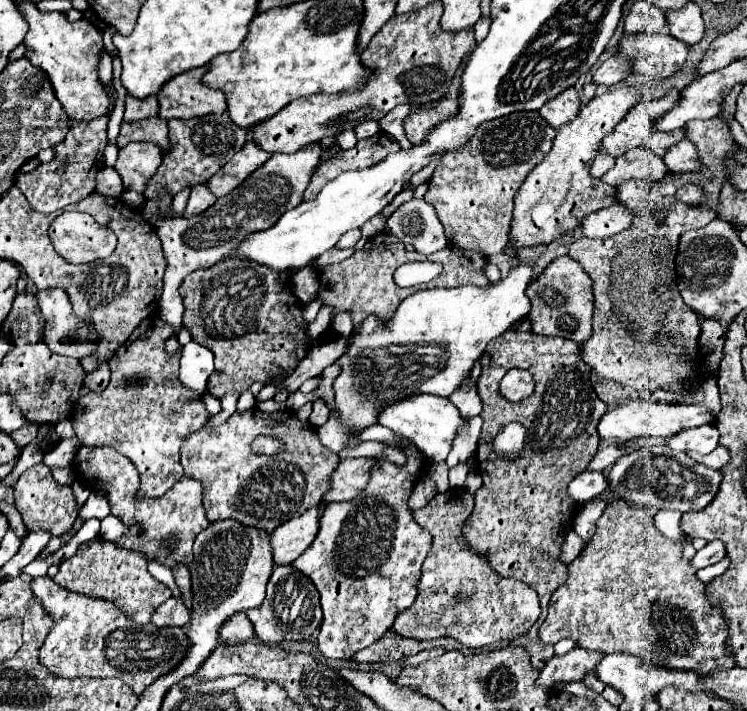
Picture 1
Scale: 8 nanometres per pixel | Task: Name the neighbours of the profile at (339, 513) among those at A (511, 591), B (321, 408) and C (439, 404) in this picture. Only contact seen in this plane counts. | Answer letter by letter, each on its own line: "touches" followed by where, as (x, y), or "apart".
A: touches (420, 568)
B: apart
C: touches (417, 448)

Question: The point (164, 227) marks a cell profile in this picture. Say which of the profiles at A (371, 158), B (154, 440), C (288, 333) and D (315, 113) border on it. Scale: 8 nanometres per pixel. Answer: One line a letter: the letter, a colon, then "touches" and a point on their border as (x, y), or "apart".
A: touches (311, 177)
B: touches (169, 337)
C: touches (182, 282)
D: touches (295, 151)

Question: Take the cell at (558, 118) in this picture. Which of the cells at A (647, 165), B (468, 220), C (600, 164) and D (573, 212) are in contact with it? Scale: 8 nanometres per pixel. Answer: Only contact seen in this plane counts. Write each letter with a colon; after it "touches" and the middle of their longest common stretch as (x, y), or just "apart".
A: apart
B: touches (546, 120)
C: apart
D: touches (571, 119)

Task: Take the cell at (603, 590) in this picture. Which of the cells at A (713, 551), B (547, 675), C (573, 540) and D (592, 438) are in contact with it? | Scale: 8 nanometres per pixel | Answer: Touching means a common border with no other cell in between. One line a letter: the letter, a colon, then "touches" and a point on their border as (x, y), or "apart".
A: touches (690, 566)
B: touches (590, 649)
C: touches (577, 557)
D: touches (548, 610)

